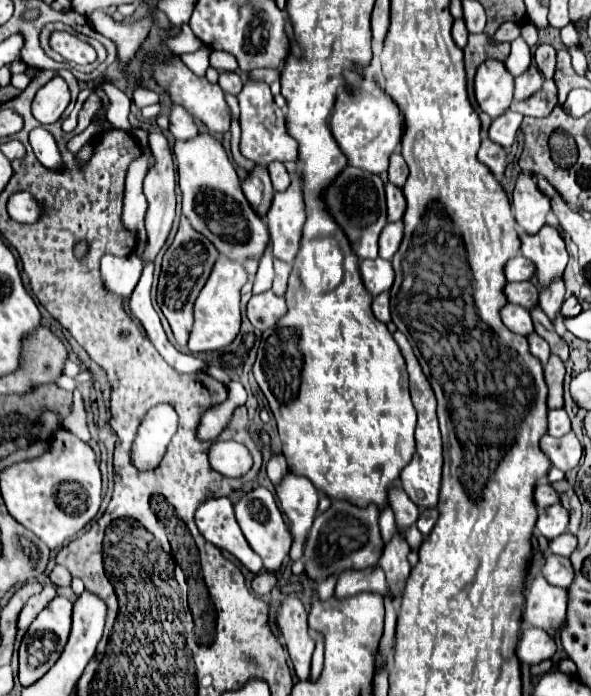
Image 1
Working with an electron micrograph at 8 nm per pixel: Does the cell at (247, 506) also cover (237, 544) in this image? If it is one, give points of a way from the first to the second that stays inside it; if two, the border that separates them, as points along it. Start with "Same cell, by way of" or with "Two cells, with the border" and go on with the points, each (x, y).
Two cells, with the border (233, 505), (236, 521), (250, 547), (261, 557), (264, 570)

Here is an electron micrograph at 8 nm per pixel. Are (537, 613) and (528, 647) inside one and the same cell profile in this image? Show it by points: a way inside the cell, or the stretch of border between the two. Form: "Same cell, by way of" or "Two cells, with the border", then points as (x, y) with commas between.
Two cells, with the border (522, 627), (529, 625), (530, 627), (543, 629), (554, 640)

